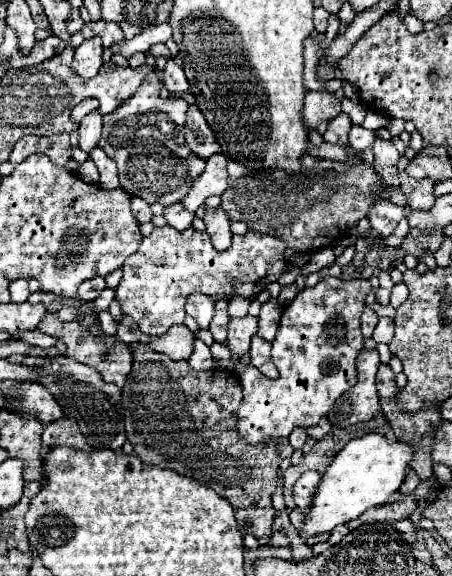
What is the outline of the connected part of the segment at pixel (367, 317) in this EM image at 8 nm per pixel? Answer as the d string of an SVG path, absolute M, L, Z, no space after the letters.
M365 306L363 316L361 316L361 328L363 328L363 336L365 336L365 338L371 336L373 328L377 326L377 322L379 322L379 316L375 314L375 310L371 310L369 306Z

